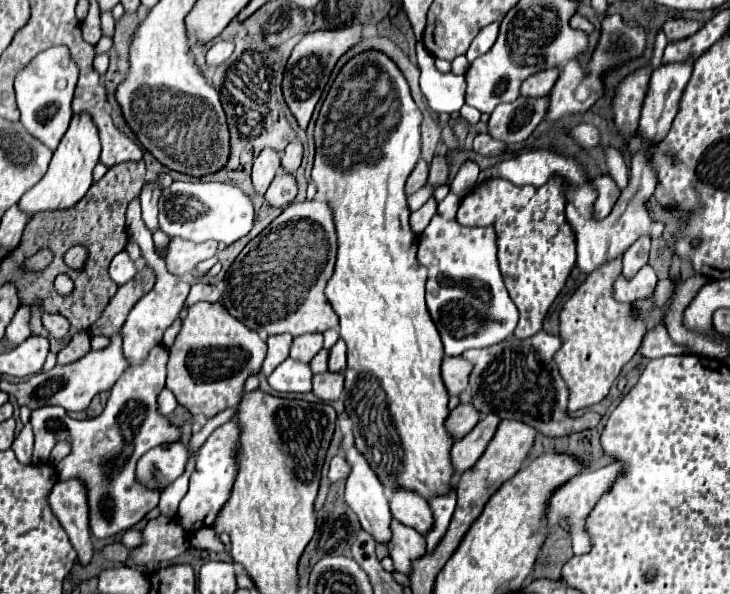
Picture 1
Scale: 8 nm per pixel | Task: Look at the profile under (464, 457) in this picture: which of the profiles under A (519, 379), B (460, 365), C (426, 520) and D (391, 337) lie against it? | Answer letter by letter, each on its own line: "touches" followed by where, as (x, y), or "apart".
A: touches (492, 413)
B: apart
C: apart
D: touches (450, 459)

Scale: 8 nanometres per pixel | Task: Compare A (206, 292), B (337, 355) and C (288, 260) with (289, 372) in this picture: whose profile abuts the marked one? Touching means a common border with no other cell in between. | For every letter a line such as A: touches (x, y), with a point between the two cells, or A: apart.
A: apart
B: apart
C: apart

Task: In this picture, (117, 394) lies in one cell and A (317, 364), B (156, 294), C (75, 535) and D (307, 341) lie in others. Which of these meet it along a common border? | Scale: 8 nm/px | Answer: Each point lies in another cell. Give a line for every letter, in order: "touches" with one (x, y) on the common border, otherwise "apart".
A: apart
B: touches (145, 355)
C: touches (87, 498)
D: apart

